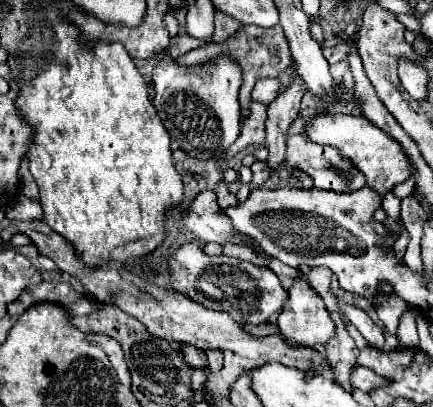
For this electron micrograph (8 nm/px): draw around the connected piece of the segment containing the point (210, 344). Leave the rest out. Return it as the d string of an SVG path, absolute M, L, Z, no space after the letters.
M44 222L20 224L18 232L24 232L28 238L32 238L40 254L54 260L60 270L78 278L82 286L86 288L86 292L90 292L94 298L102 302L116 304L126 314L138 318L154 336L160 336L164 340L178 340L184 344L192 344L196 348L222 350L224 366L220 372L208 372L206 384L230 386L234 380L238 380L242 372L252 370L252 366L264 366L266 362L272 362L272 360L282 362L284 366L290 366L290 368L298 368L302 372L312 370L314 374L322 374L322 370L326 368L328 358L322 354L316 354L316 350L300 350L300 346L288 346L288 342L284 342L280 336L264 336L264 338L252 336L242 328L240 322L232 320L230 314L208 310L178 292L158 288L150 284L148 280L128 272L120 262L104 262L104 266L96 266L96 270L92 270L92 266L84 266L84 262L76 258L76 250L72 250L72 244L64 242L64 238L52 232Z

